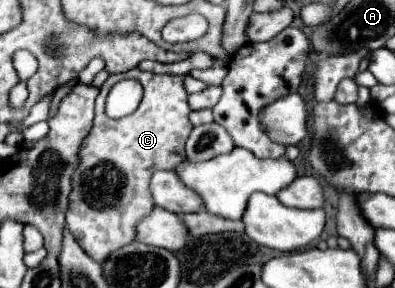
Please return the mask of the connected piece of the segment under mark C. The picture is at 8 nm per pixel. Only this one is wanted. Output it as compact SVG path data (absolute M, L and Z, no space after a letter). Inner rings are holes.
M131 69L111 75L97 95L95 125L79 149L79 165L73 173L67 225L85 253L99 263L115 249L131 243L135 239L137 223L151 213L153 199L149 193L149 179L155 171L147 169L175 169L185 159L183 145L193 125L187 117L191 109L183 87L184 77ZM123 79L137 79L143 85L143 99L135 113L113 121L105 115L105 99L111 87Z

